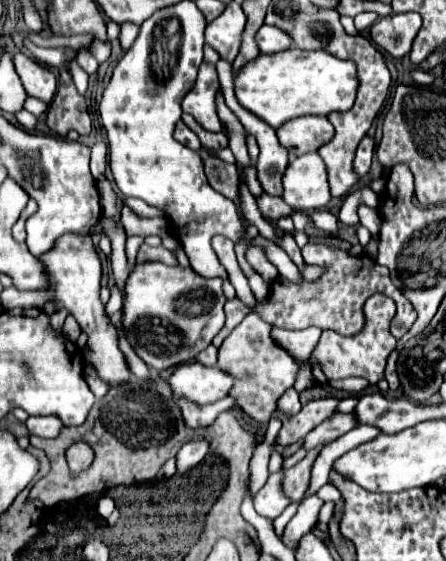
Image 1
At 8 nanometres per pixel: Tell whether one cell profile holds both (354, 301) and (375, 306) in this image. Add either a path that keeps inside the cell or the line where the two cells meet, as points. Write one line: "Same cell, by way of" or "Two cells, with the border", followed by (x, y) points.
Two cells, with the border (362, 332), (366, 322), (363, 310), (364, 305), (375, 294), (384, 294), (386, 297), (394, 300), (396, 314), (393, 320), (390, 321), (390, 330)

